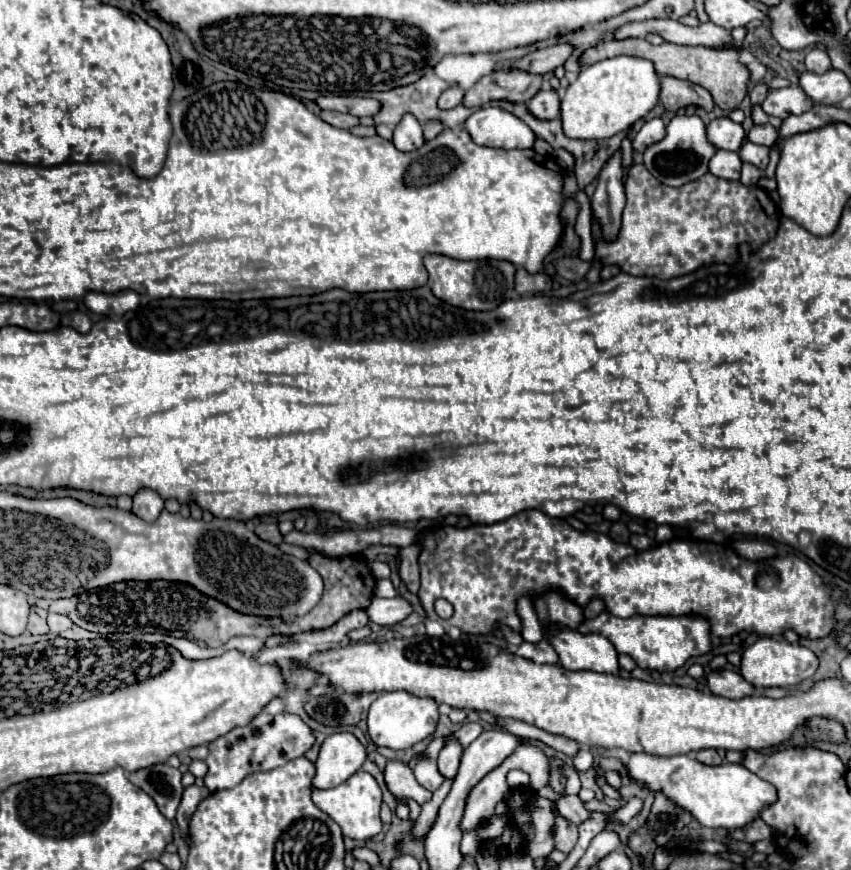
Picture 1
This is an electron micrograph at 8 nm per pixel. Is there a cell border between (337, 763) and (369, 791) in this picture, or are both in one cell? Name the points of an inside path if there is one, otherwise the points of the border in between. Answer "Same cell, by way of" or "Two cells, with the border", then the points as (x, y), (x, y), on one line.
Two cells, with the border (312, 791), (336, 788), (339, 784), (346, 782), (357, 770), (362, 769)

